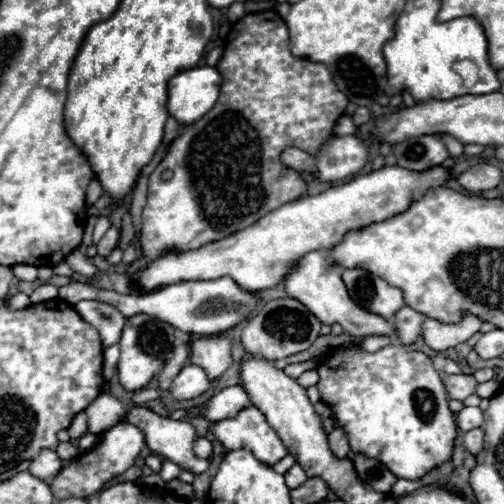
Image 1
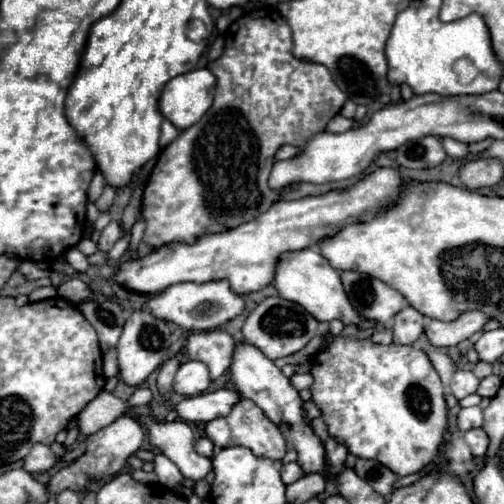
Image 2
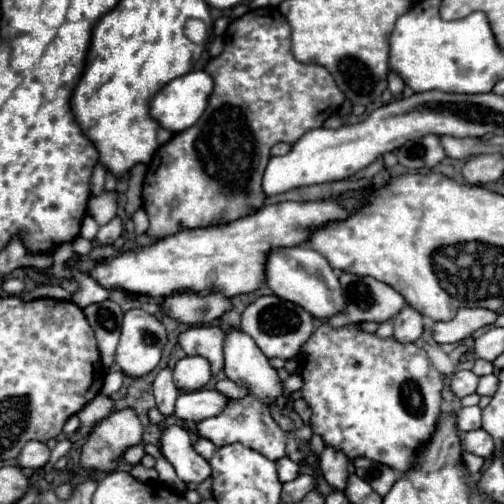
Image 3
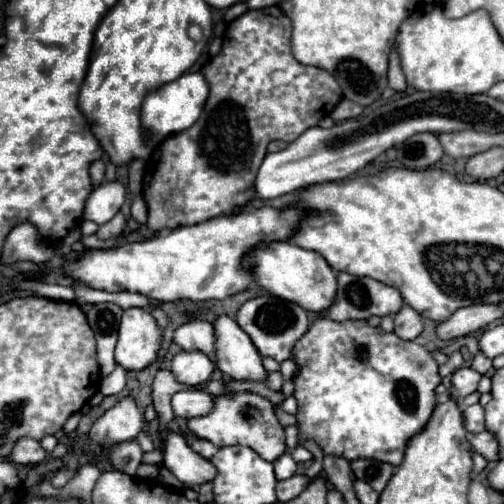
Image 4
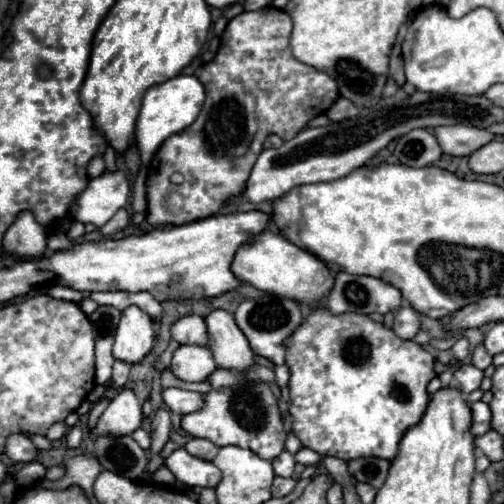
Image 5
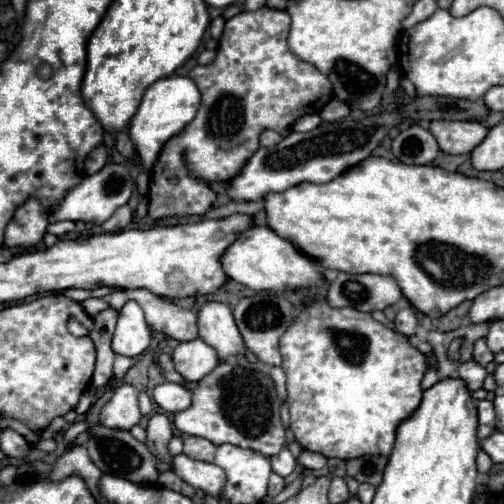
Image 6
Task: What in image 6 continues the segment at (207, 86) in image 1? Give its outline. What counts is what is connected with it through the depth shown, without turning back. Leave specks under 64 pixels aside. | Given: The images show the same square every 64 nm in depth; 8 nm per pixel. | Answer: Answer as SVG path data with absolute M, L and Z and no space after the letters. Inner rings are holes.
M170 76L170 78L164 78L164 80L158 80L156 84L152 84L146 92L144 92L144 98L142 98L142 104L138 108L138 112L134 114L134 118L130 120L130 128L128 128L128 134L140 154L140 158L144 160L142 168L148 170L158 152L162 150L162 146L166 144L168 138L172 138L174 134L178 134L184 126L188 126L198 108L200 108L200 90L196 86L196 82L188 76Z

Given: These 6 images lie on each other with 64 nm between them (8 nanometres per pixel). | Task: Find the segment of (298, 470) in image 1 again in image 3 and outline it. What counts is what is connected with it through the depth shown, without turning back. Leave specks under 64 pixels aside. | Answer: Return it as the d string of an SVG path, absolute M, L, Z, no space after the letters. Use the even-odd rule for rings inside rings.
M286 456L280 458L276 464L278 464L278 476L280 476L282 482L290 482L290 480L294 480L300 474L298 472L300 466L296 462L292 462L290 458L286 458Z

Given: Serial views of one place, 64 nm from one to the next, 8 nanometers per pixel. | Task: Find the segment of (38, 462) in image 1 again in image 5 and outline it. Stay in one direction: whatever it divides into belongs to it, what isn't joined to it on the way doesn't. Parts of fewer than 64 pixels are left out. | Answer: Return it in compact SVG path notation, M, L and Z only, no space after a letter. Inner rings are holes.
M12 434L6 444L6 454L14 462L34 462L38 458L38 448L28 436L22 434Z

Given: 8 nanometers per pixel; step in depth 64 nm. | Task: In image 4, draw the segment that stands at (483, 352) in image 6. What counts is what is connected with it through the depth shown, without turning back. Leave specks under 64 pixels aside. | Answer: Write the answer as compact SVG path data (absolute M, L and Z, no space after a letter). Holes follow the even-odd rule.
M476 354L474 356L474 360L472 360L472 368L476 370L476 372L480 372L480 374L486 374L490 368L492 368L492 360L488 360L484 354Z

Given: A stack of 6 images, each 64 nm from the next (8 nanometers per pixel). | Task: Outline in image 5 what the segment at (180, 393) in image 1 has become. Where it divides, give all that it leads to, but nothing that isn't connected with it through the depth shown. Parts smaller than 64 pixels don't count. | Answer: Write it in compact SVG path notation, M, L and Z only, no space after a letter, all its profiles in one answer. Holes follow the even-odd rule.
M180 346L174 352L170 370L176 378L180 378L184 382L202 382L216 370L216 362L212 358L210 348Z

